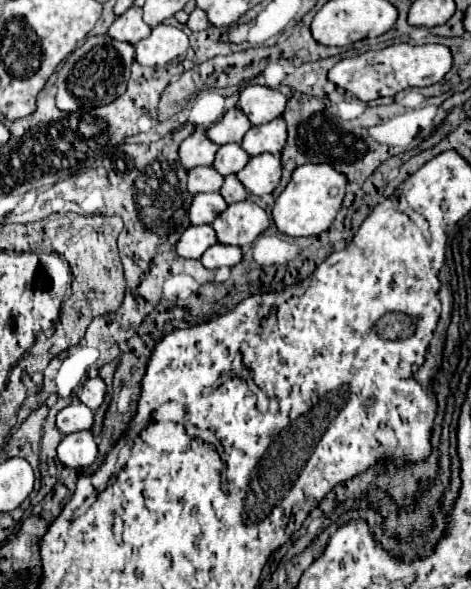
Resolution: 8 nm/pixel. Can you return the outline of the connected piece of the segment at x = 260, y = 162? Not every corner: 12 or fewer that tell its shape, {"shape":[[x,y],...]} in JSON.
{"shape":[[259,154],[237,172],[255,196],[281,180],[281,158]]}

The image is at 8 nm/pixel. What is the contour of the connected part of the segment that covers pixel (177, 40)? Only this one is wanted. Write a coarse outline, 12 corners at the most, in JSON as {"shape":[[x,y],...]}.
{"shape":[[159,24],[135,44],[141,66],[159,66],[187,52],[185,32]]}

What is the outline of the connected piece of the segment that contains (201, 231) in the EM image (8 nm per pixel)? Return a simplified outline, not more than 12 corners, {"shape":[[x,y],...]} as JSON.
{"shape":[[189,226],[177,242],[183,258],[201,258],[217,234],[211,226]]}

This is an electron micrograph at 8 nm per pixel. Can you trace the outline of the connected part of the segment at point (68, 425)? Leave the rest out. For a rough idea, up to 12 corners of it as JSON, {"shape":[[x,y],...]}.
{"shape":[[79,398],[57,414],[63,434],[89,430],[93,410]]}

